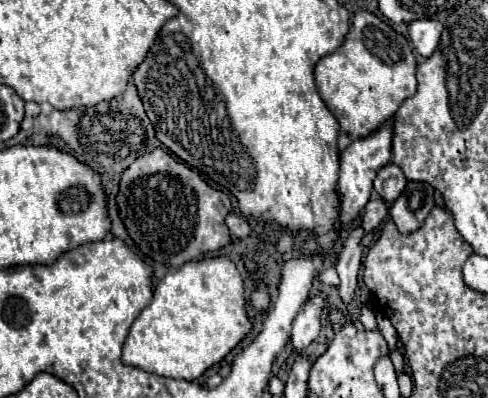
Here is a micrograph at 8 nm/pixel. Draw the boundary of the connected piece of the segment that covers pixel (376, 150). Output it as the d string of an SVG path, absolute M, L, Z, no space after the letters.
M391 120L385 122L377 132L373 132L367 138L351 142L343 152L341 152L341 172L339 172L339 184L337 190L341 194L341 224L347 226L351 224L357 216L359 210L365 208L365 204L371 198L373 190L373 180L375 174L381 166L385 166L391 160Z

